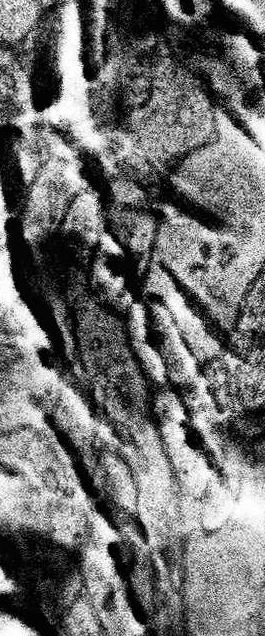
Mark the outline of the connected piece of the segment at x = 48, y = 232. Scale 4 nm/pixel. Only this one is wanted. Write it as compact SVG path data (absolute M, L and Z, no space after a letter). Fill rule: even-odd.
M60 153L57 157L45 156L38 167L38 175L34 175L34 183L25 189L22 204L18 209L18 229L20 237L28 245L40 245L59 234L62 227L62 215L66 215L66 207L70 207L70 199L78 195L78 191L86 191L90 177L84 170L84 161L72 153Z

